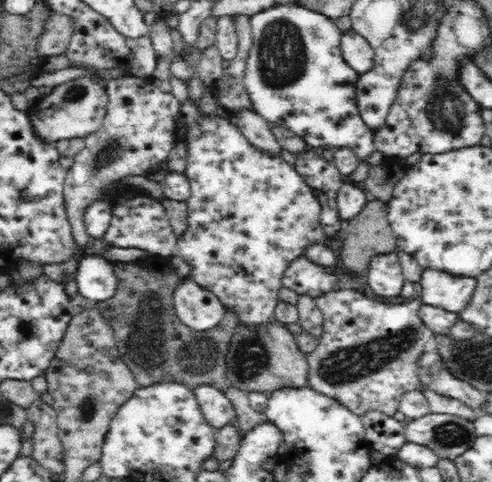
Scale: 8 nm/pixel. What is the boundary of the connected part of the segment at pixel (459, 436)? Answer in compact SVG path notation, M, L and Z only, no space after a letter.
M431 412L406 424L404 435L406 442L427 446L439 459L452 461L474 446L476 427L473 419Z

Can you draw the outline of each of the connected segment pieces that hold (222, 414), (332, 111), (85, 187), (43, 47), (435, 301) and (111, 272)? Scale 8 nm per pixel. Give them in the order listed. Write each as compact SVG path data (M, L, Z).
M207 382L200 383L194 391L207 421L213 427L219 429L234 423L236 419L234 405L217 386L209 385Z
M295 3L274 5L253 14L249 17L252 42L244 85L255 112L268 124L291 130L314 150L348 148L364 163L378 150L375 147L375 131L361 118L358 106L360 75L344 60L343 51L340 50L343 33L334 21L319 11Z
M124 75L108 80L105 90L108 106L103 125L83 139L83 150L73 157L74 164L67 170L64 182L64 207L74 232L74 242L80 247L88 242L88 206L102 200L108 186L114 182L126 176L142 176L164 162L174 148L172 132L176 132L176 120L183 116L180 102L171 93L166 94L152 84L142 86L142 78Z
M53 14L47 19L46 29L40 38L39 51L46 58L66 52L70 38L75 34L75 19L68 15Z
M425 268L419 283L424 304L442 307L458 313L466 305L475 289L476 278L457 277L444 271Z
M87 252L79 261L76 273L78 294L90 303L107 301L116 294L119 278L115 266L103 255Z

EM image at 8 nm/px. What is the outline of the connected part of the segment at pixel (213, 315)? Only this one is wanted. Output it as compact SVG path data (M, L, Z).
M191 277L180 280L174 289L172 302L178 318L195 331L206 331L218 326L226 312L222 301Z

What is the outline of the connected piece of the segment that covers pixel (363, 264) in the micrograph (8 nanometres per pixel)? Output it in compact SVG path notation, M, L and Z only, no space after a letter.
M380 199L368 201L360 214L344 222L343 246L340 258L343 265L357 274L366 272L371 258L379 254L394 253L398 250L395 234L387 220L388 205Z

